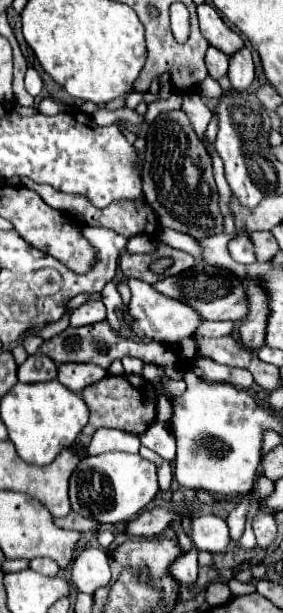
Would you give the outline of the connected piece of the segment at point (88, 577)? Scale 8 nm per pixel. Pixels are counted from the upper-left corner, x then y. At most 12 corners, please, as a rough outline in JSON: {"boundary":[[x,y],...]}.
{"boundary":[[83,549],[73,559],[73,585],[87,595],[109,585],[107,553]]}

